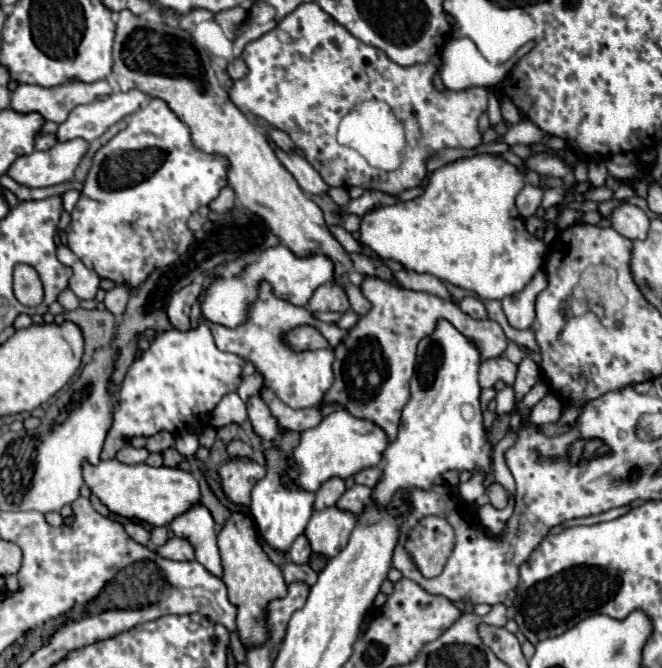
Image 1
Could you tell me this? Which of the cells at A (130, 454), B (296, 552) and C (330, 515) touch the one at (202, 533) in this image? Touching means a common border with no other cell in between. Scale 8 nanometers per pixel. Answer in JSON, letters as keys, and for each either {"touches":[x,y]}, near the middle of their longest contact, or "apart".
{"A":"apart","B":"apart","C":"apart"}

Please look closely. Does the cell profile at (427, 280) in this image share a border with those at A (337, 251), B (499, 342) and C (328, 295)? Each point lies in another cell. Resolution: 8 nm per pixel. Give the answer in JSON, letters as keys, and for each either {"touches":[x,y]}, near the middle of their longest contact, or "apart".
{"A":"apart","B":{"touches":[427,293]},"C":"apart"}

